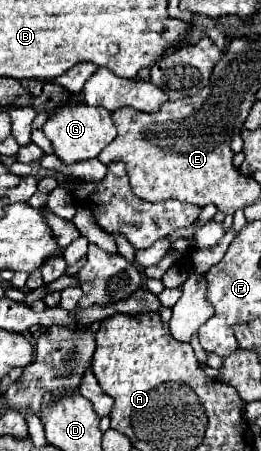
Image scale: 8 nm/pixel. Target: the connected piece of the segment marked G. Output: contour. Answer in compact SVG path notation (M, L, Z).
M66 103L62 107L56 107L42 129L54 145L54 155L58 155L66 163L76 163L76 161L98 157L98 153L116 135L116 127L110 119L110 113L102 107L92 107L86 103Z

